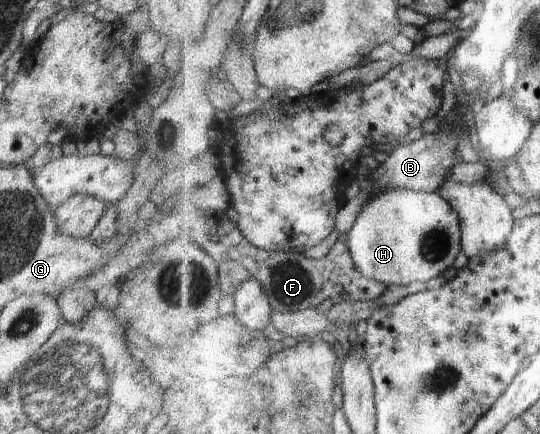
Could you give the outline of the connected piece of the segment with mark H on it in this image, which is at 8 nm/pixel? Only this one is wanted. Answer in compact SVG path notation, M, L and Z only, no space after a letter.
M405 189L378 193L360 214L352 233L348 235L348 244L360 273L371 280L397 286L410 286L411 283L430 281L441 275L440 272L454 267L456 258L462 254L461 215L440 193Z

